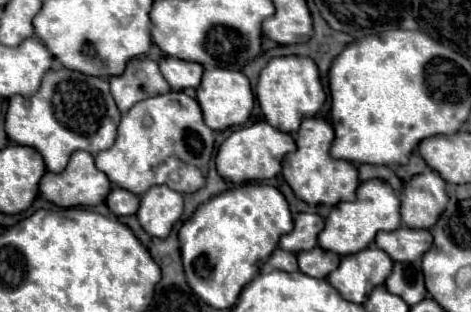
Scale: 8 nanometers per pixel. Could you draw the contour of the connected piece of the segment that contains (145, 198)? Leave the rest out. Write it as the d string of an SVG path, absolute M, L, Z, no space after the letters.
M154 185L140 197L138 219L142 229L158 239L166 239L174 223L182 217L184 199L166 185Z

